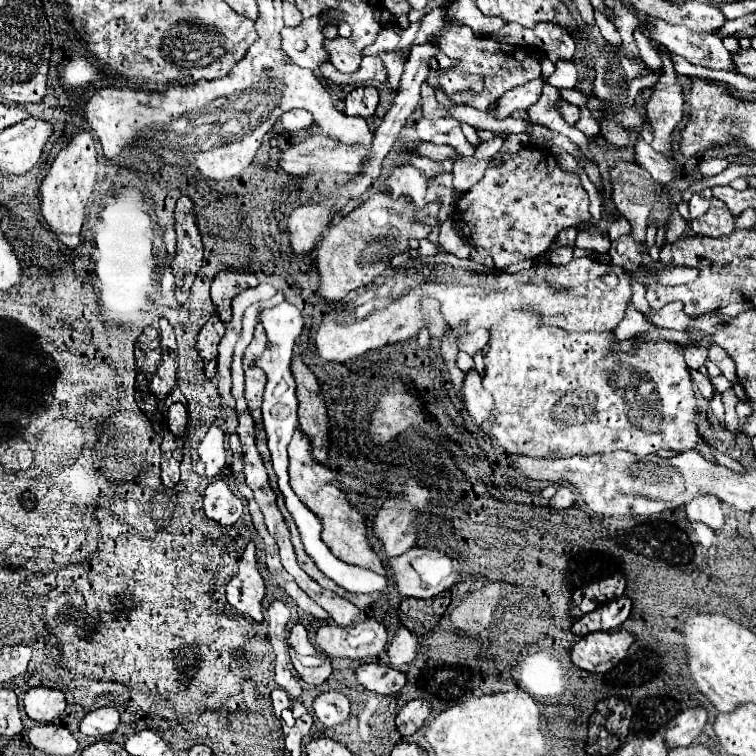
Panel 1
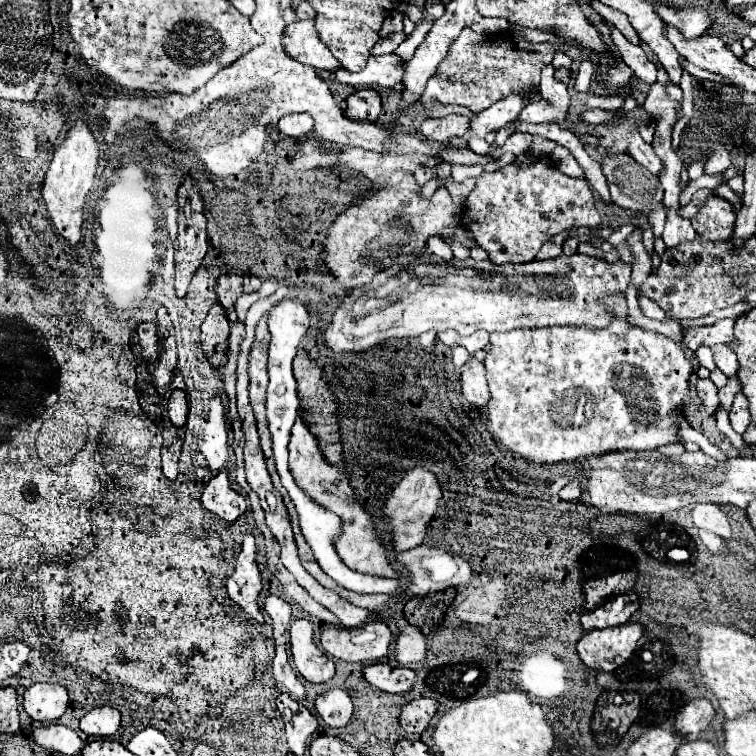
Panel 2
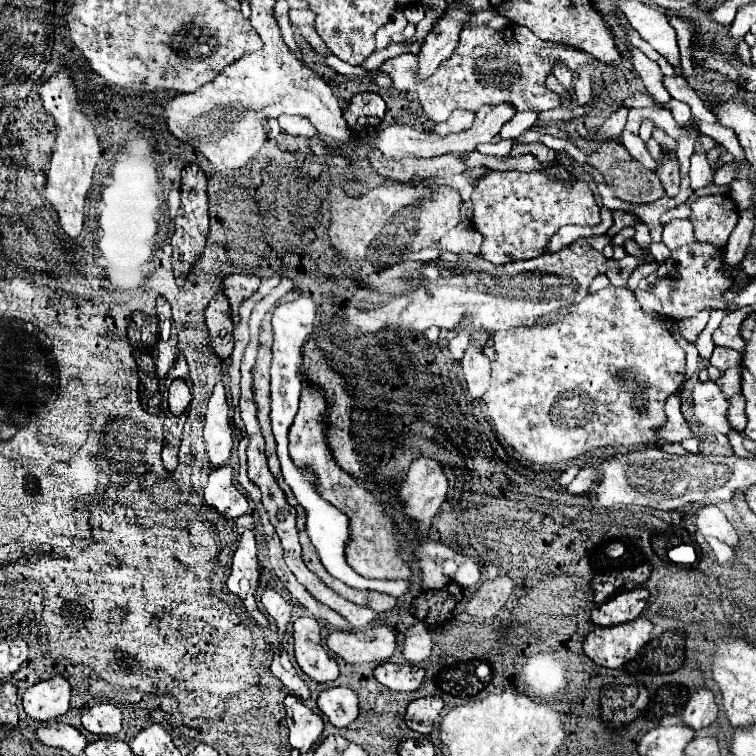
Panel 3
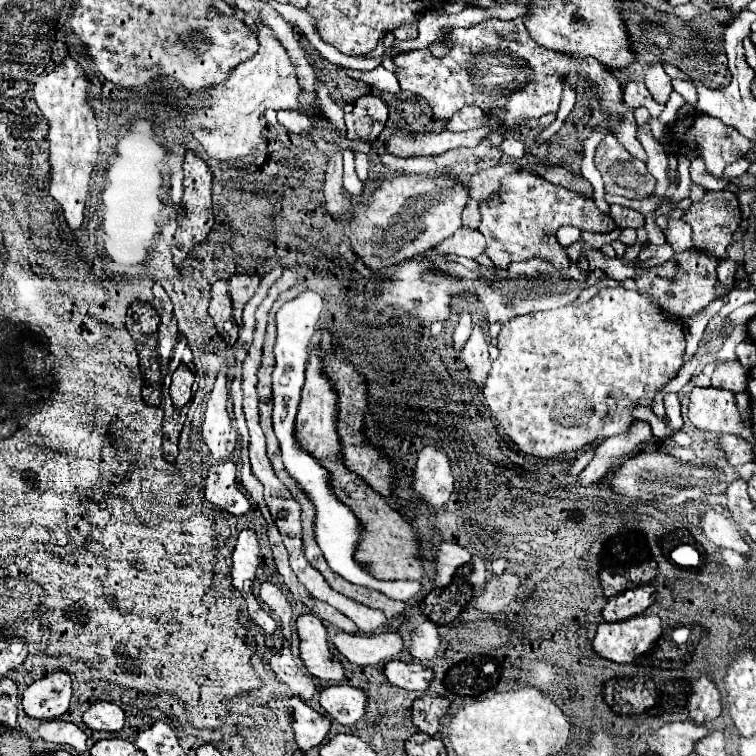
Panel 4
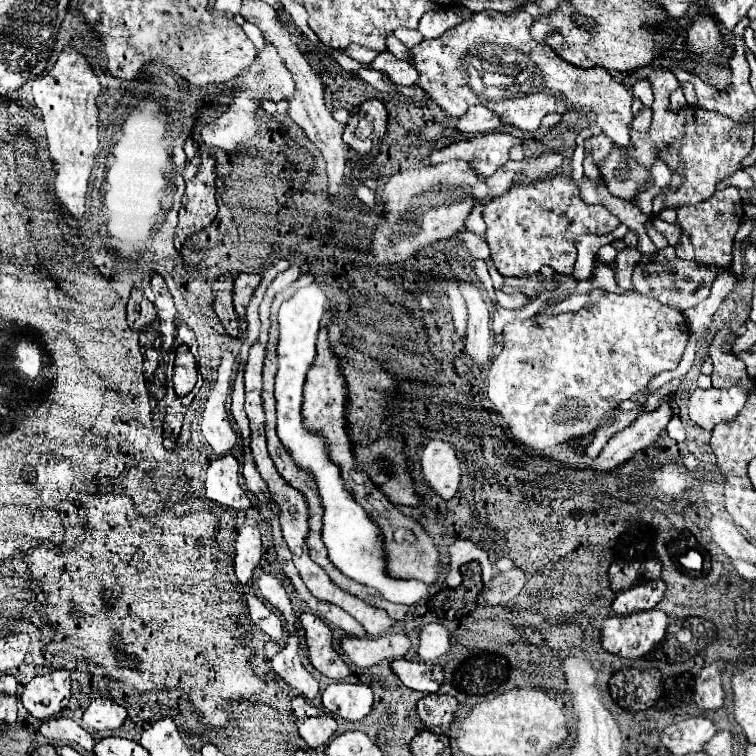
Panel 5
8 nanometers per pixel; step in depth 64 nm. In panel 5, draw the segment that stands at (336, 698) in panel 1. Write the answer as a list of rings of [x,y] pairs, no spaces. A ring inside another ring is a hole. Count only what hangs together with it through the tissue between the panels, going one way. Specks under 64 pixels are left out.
[[[334,682],[322,692],[322,706],[342,720],[356,722],[362,720],[372,710],[374,694],[366,684],[346,684]]]

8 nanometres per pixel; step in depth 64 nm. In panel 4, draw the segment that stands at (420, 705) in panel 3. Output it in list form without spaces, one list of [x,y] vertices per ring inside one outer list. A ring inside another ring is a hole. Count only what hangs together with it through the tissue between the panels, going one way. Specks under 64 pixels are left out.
[[[424,696],[420,700],[414,700],[414,704],[412,704],[412,722],[414,722],[414,726],[424,734],[434,736],[440,730],[440,720],[446,716],[448,706],[450,704],[444,698]]]

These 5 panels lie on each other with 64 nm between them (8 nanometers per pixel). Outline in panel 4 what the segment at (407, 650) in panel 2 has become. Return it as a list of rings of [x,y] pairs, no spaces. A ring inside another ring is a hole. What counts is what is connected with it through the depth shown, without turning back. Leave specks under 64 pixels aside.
[[[424,622],[418,628],[412,630],[412,642],[410,642],[410,656],[418,662],[428,662],[436,656],[440,648],[440,636],[438,636],[438,626],[432,622]]]

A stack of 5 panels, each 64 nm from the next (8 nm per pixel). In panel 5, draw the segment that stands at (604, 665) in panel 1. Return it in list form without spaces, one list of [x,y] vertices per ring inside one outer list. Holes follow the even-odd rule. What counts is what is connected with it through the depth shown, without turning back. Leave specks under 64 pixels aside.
[[[660,610],[610,616],[602,624],[600,646],[622,658],[640,658],[664,638],[666,628],[668,616]]]

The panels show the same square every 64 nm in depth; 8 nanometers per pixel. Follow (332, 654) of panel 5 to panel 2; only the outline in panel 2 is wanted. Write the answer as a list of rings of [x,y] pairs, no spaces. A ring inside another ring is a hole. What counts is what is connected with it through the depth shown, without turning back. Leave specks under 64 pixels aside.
[[[296,620],[290,628],[290,650],[298,672],[308,682],[326,682],[334,676],[334,660],[314,644],[314,630],[308,620]]]

